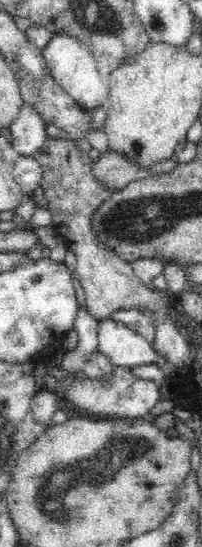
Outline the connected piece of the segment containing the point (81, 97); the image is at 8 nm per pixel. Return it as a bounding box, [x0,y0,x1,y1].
[42,34,110,111]

